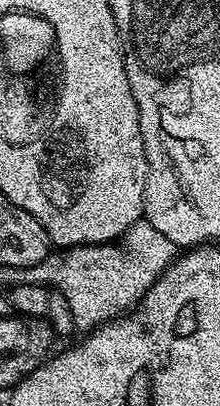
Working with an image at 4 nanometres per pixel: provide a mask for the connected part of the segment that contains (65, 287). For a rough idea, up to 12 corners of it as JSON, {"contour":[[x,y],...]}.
{"contour":[[141,218],[120,244],[51,251],[26,284],[89,332],[137,306],[177,255]]}

